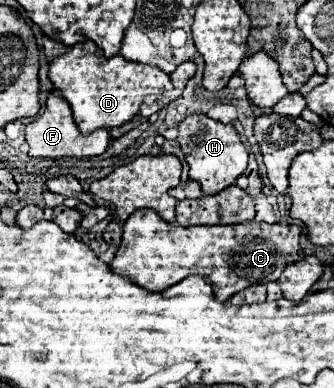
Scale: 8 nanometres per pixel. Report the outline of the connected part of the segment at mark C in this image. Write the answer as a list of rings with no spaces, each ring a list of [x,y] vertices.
[[[136,210],[122,230],[122,244],[110,270],[134,284],[162,292],[172,284],[198,274],[212,288],[220,302],[230,300],[236,292],[252,286],[278,280],[284,266],[300,260],[300,226],[288,224],[266,224],[266,222],[244,222],[228,226],[192,226],[184,228],[174,222],[162,220],[152,210]]]

